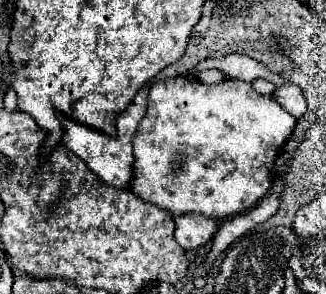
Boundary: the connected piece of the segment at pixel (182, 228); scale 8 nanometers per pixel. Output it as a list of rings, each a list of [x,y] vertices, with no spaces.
[[[174,215],[174,223],[176,223],[176,231],[174,237],[176,241],[186,249],[198,249],[202,245],[206,245],[218,231],[218,221],[204,217],[204,215]]]

